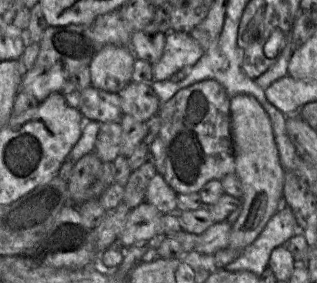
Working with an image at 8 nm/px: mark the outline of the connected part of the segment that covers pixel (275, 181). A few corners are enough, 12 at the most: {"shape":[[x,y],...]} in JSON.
{"shape":[[232,97],[244,193],[228,248],[243,250],[286,207],[286,169],[255,97]]}

